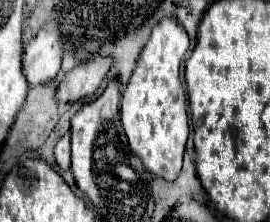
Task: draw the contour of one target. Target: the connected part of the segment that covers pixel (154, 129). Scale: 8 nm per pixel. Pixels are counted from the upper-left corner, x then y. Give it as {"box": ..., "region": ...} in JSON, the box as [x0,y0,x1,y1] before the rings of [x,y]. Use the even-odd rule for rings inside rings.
{"box":[121,18,189,180],"region":[[[163,18],[153,28],[145,48],[141,50],[121,100],[121,122],[131,150],[141,158],[143,166],[151,174],[165,180],[175,180],[179,174],[189,138],[185,92],[179,78],[179,66],[187,50],[189,36],[185,28],[175,18]]]}

